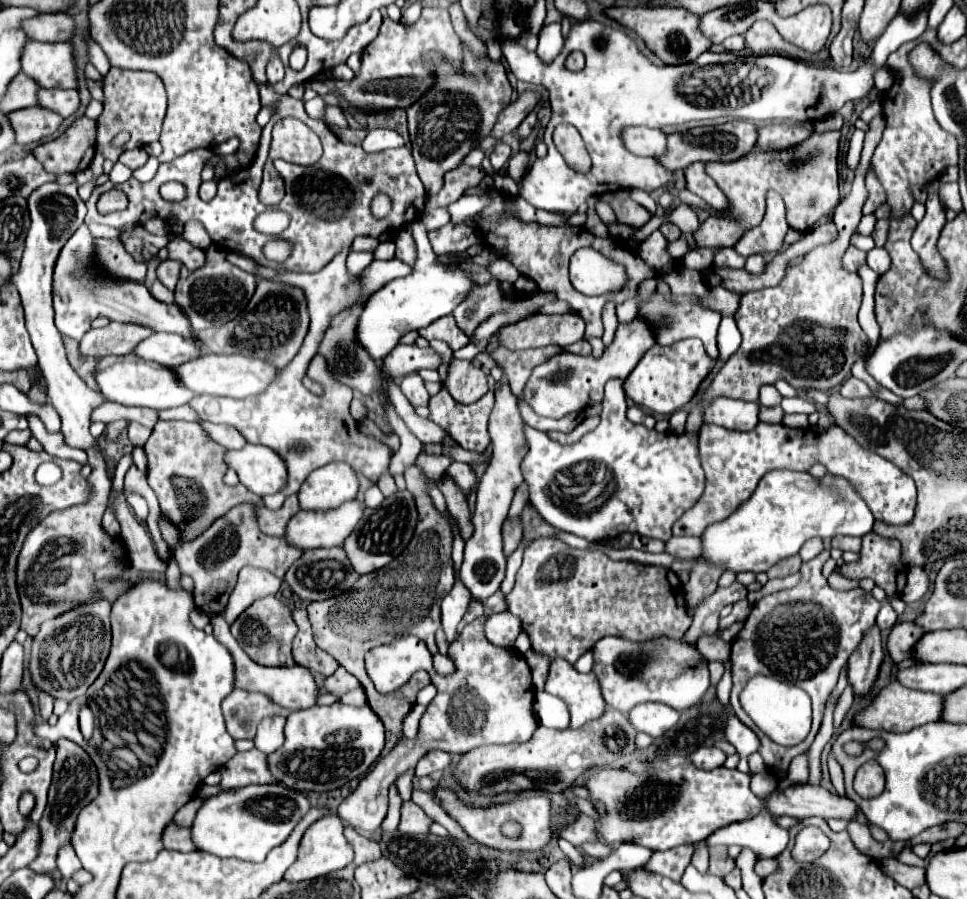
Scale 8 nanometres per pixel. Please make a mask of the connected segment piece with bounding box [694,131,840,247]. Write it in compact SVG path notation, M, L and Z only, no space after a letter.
M812 133L804 143L788 151L750 151L734 163L706 163L706 171L726 193L728 207L722 215L708 217L694 239L702 247L732 247L748 229L764 217L764 199L770 189L778 191L786 203L786 219L794 231L808 231L818 219L828 215L838 199L838 141L840 133Z

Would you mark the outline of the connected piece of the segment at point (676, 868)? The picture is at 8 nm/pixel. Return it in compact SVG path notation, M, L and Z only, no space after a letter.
M680 845L680 847L668 849L668 851L658 851L650 857L650 861L644 867L652 873L666 875L672 881L680 881L684 869L690 863L692 853L694 853L692 845Z

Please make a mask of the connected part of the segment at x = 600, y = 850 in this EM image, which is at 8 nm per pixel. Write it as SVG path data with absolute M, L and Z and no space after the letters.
M586 843L582 845L582 853L588 857L596 857L596 859L604 859L604 855L610 855L614 851L614 847L606 845L606 843Z

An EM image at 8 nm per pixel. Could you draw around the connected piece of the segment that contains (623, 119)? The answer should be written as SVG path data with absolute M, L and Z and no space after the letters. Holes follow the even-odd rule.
M928 3L924 11L916 11L916 15L896 15L896 19L892 19L892 23L886 27L884 35L880 35L870 55L872 59L854 71L836 69L830 65L800 63L798 59L784 55L742 57L736 53L712 51L706 51L696 61L680 67L656 67L638 51L636 43L624 31L596 21L582 21L580 25L574 25L564 49L550 65L542 65L538 55L526 51L522 45L504 41L502 53L516 79L532 85L544 85L550 93L552 105L552 119L544 131L548 155L534 161L518 187L518 195L536 209L572 215L588 195L632 187L652 191L672 183L674 173L664 169L658 161L632 155L624 149L620 133L630 125L654 129L682 127L692 121L716 119L724 115L750 121L802 123L838 113L846 101L868 95L874 85L872 75L876 73L876 65L886 63L888 55L894 53L904 41L914 41L926 31L930 7L932 3ZM572 51L584 53L586 67L582 71L566 69L564 63ZM558 123L570 123L580 131L592 159L592 169L588 173L570 169L558 153L552 141L552 131Z

